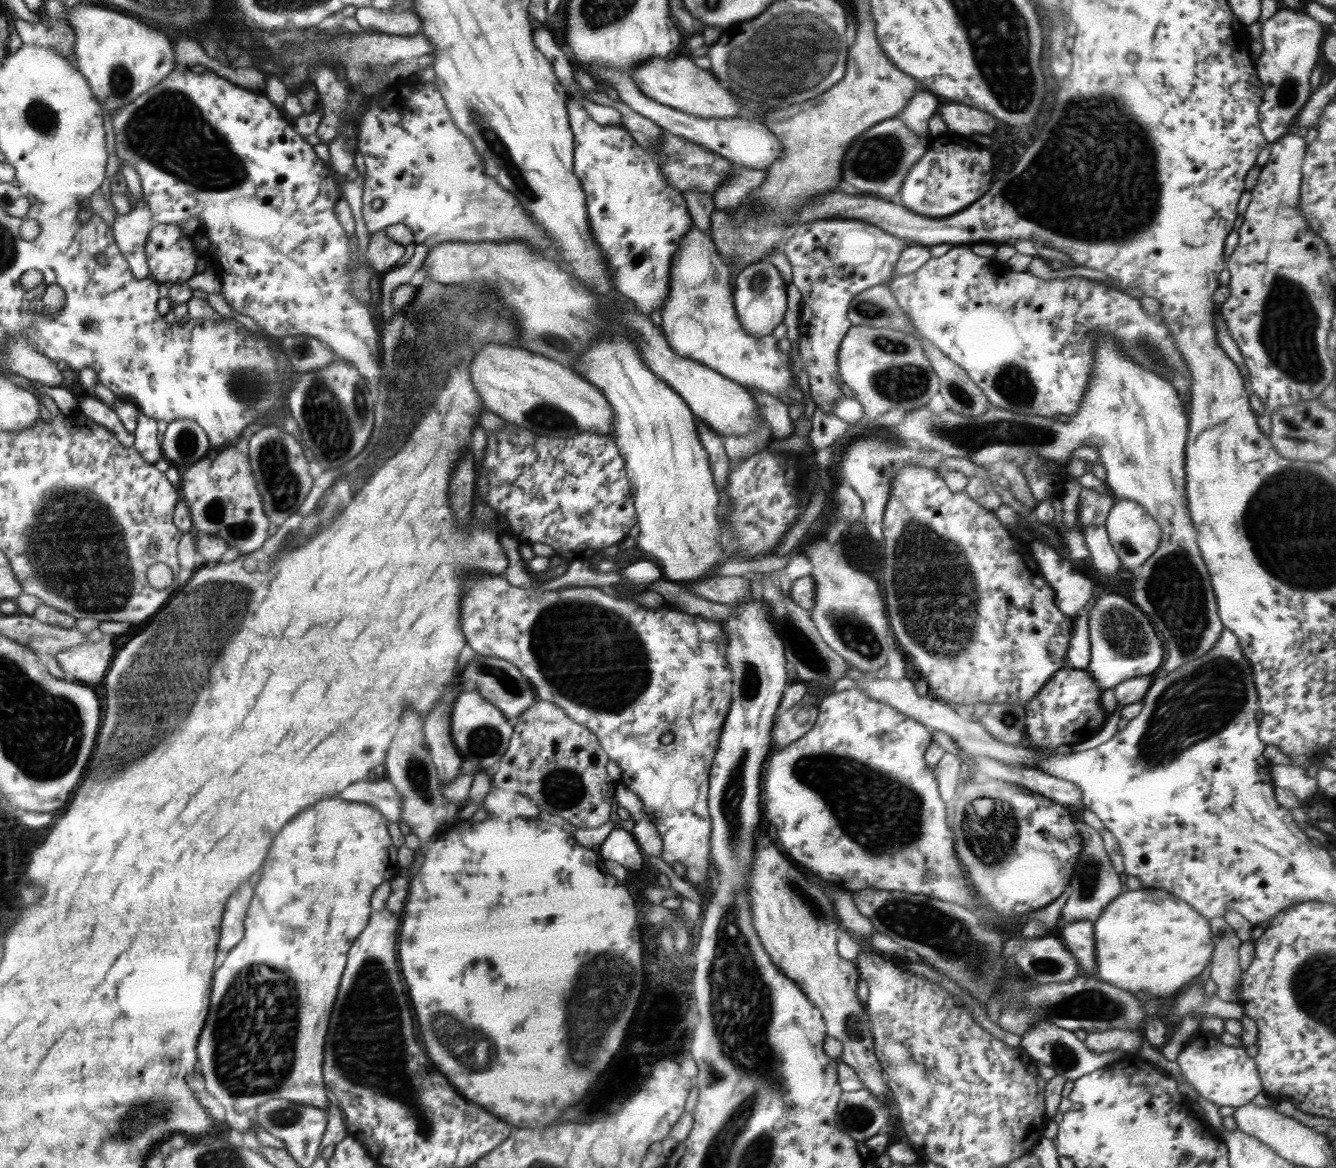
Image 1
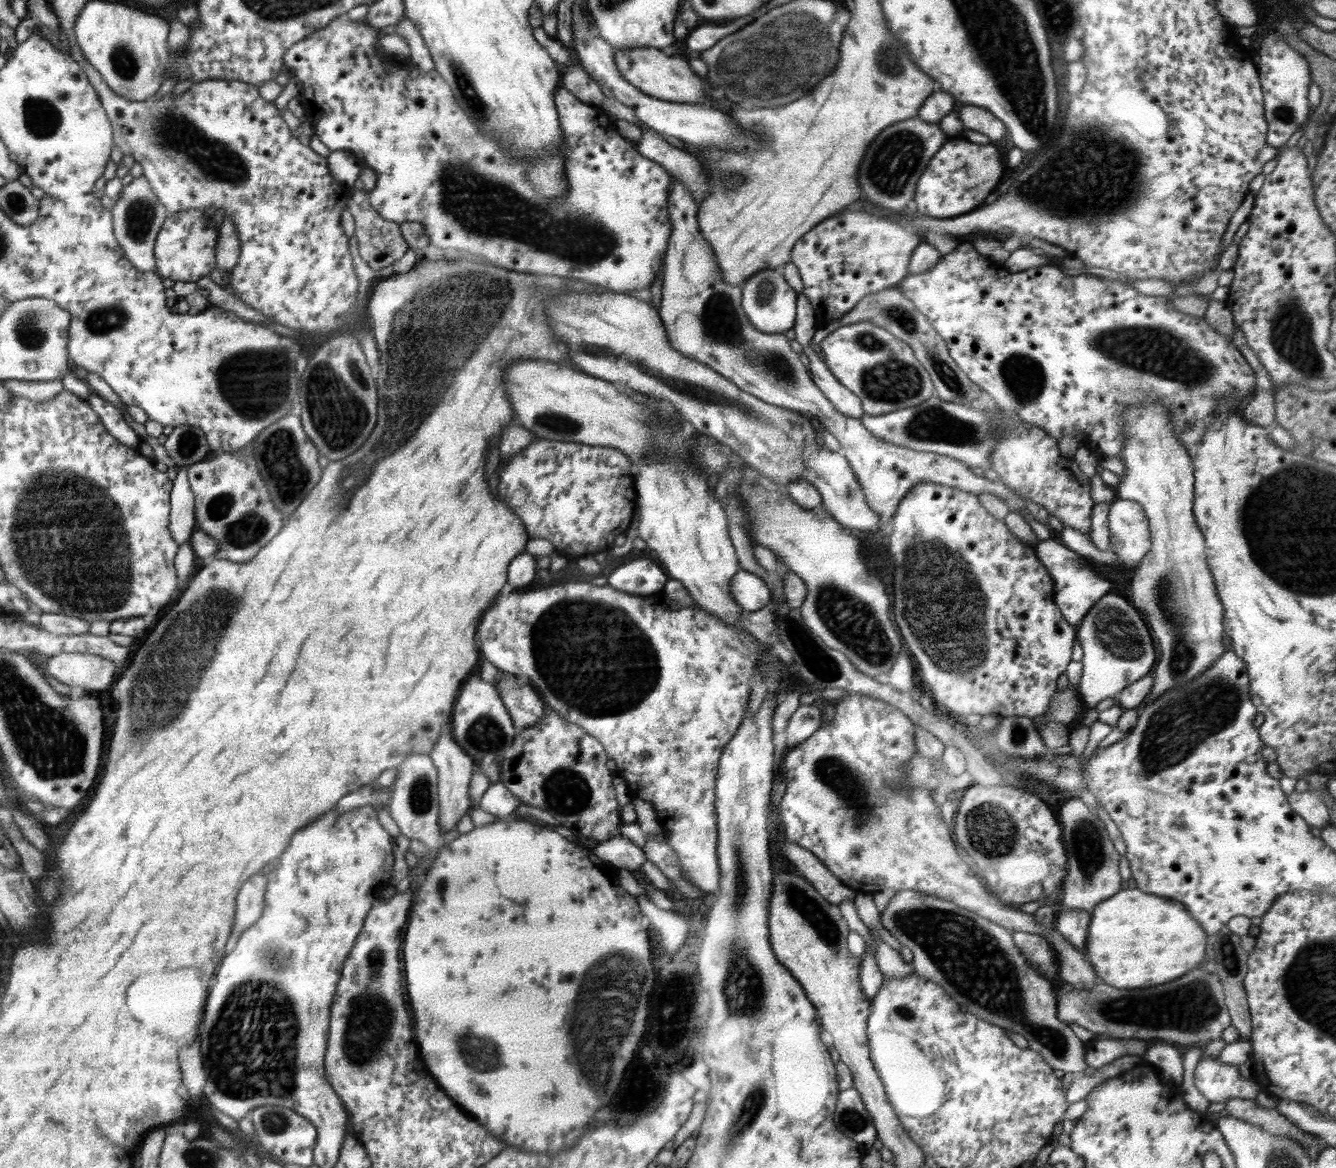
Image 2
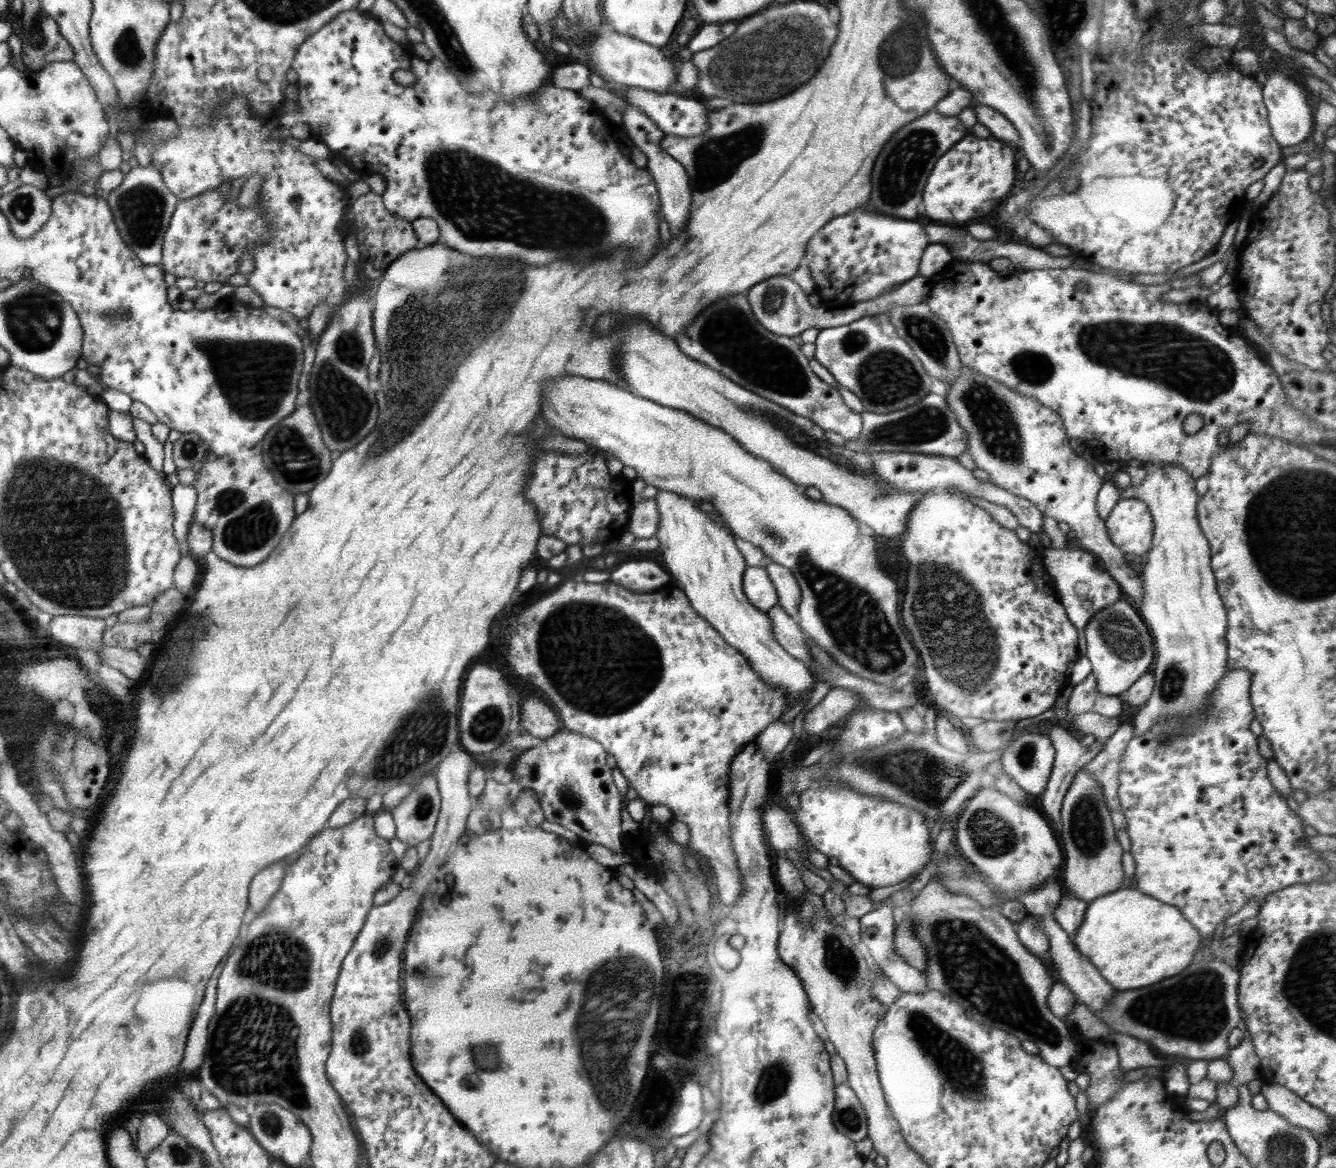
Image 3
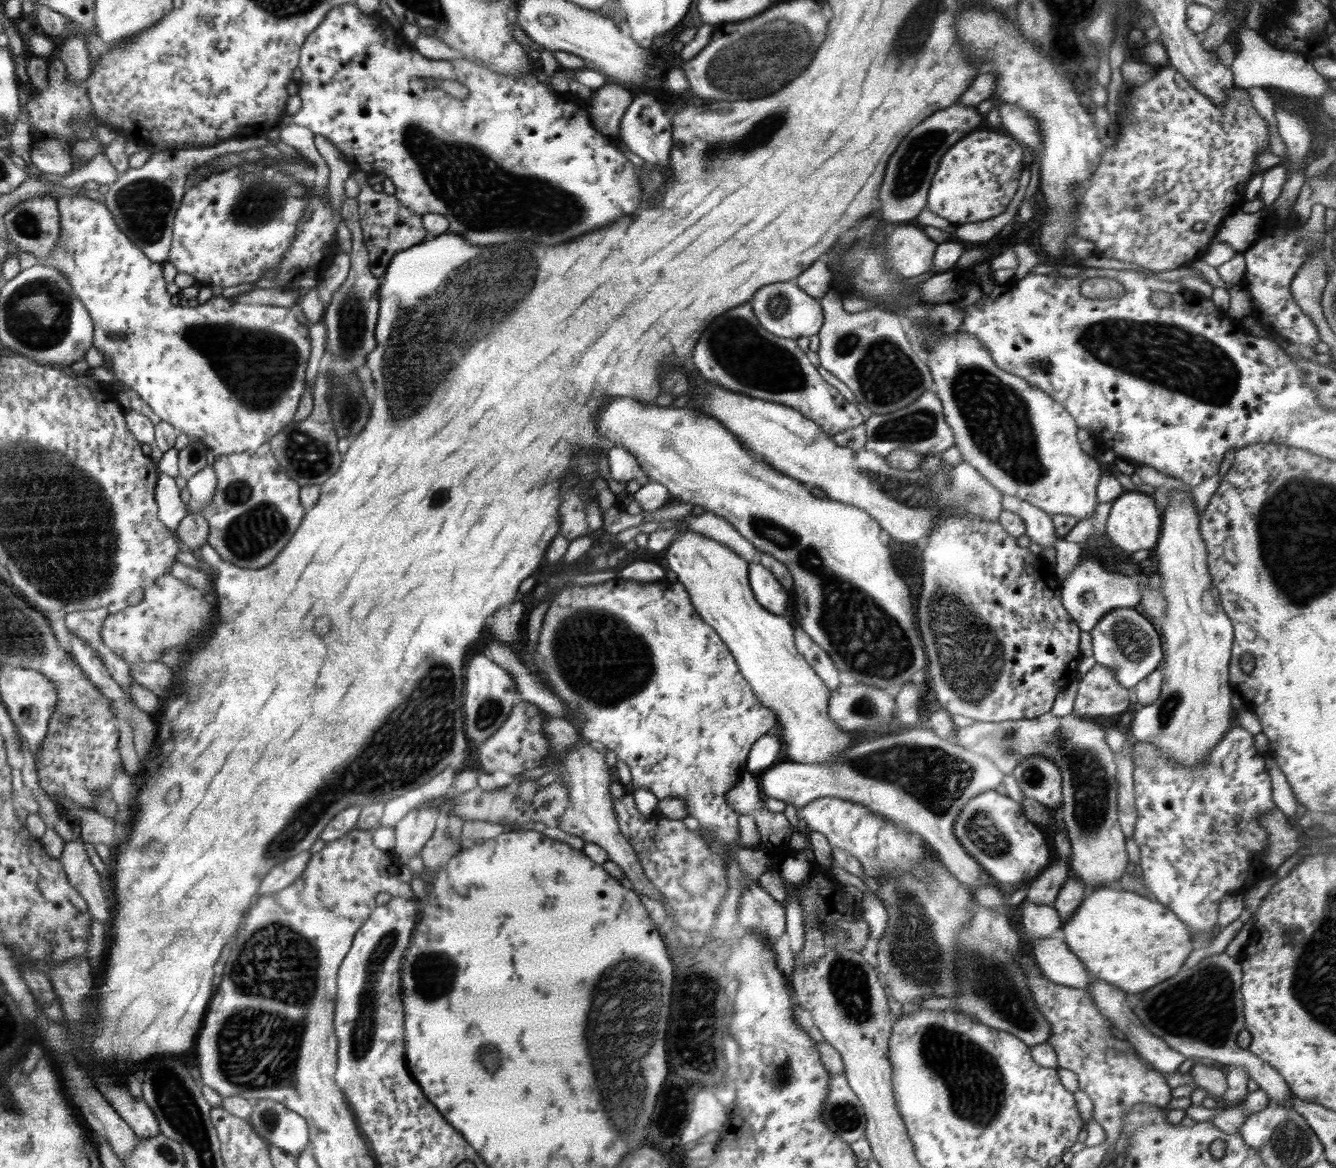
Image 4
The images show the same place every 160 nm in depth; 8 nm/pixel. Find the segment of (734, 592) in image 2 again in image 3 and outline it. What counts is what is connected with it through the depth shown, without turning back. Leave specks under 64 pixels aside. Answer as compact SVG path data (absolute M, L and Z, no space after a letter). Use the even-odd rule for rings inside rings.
M756 565L746 567L742 578L742 590L750 604L762 612L766 613L778 604L776 588L764 567Z

